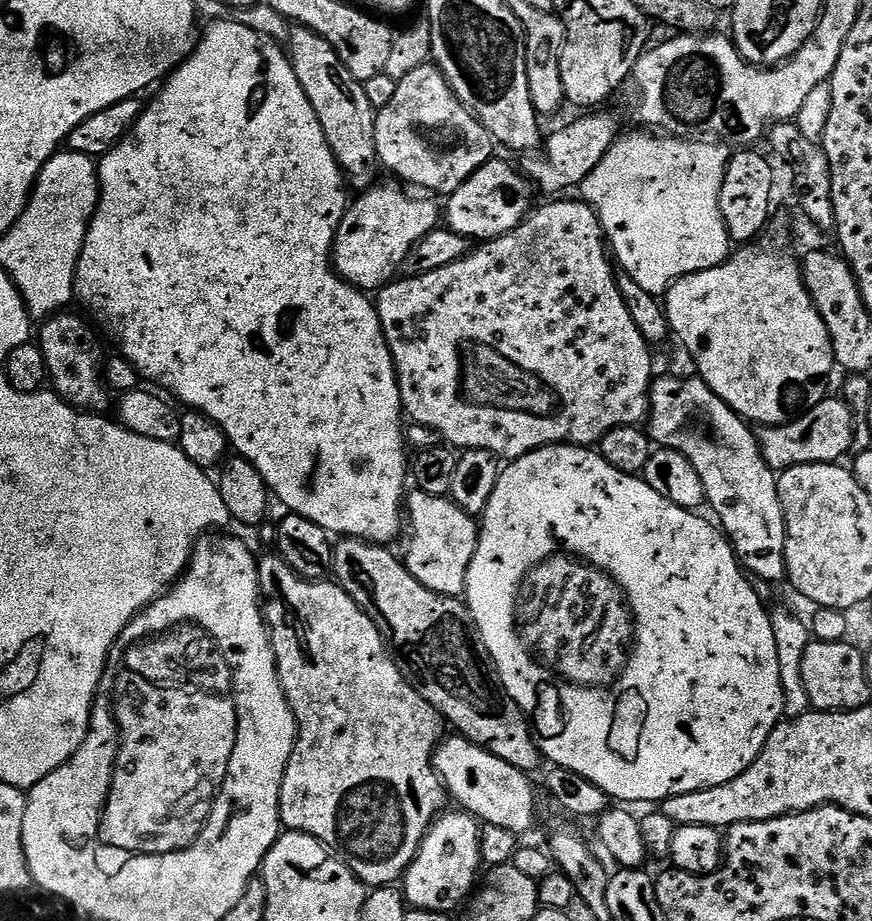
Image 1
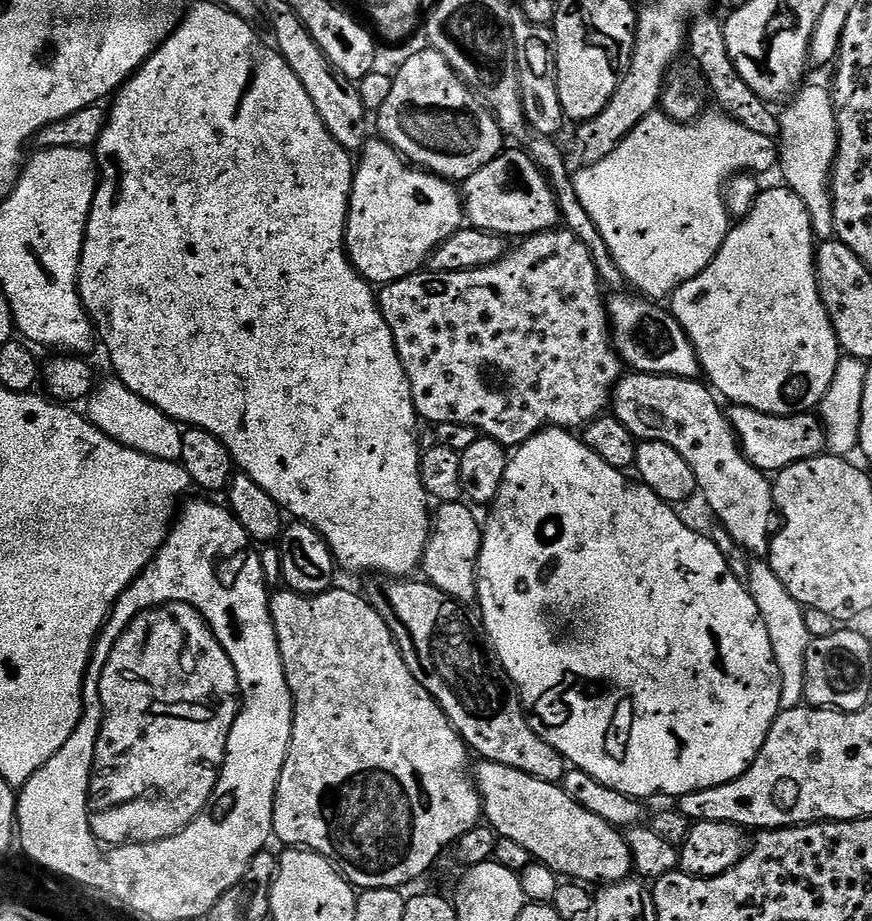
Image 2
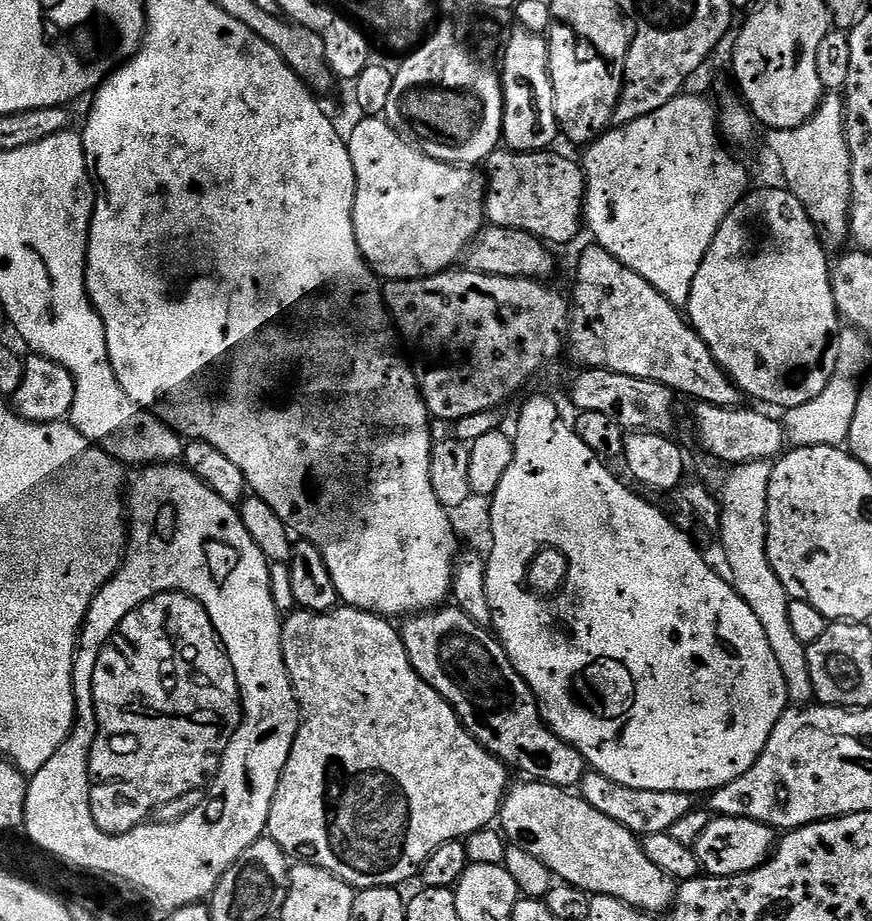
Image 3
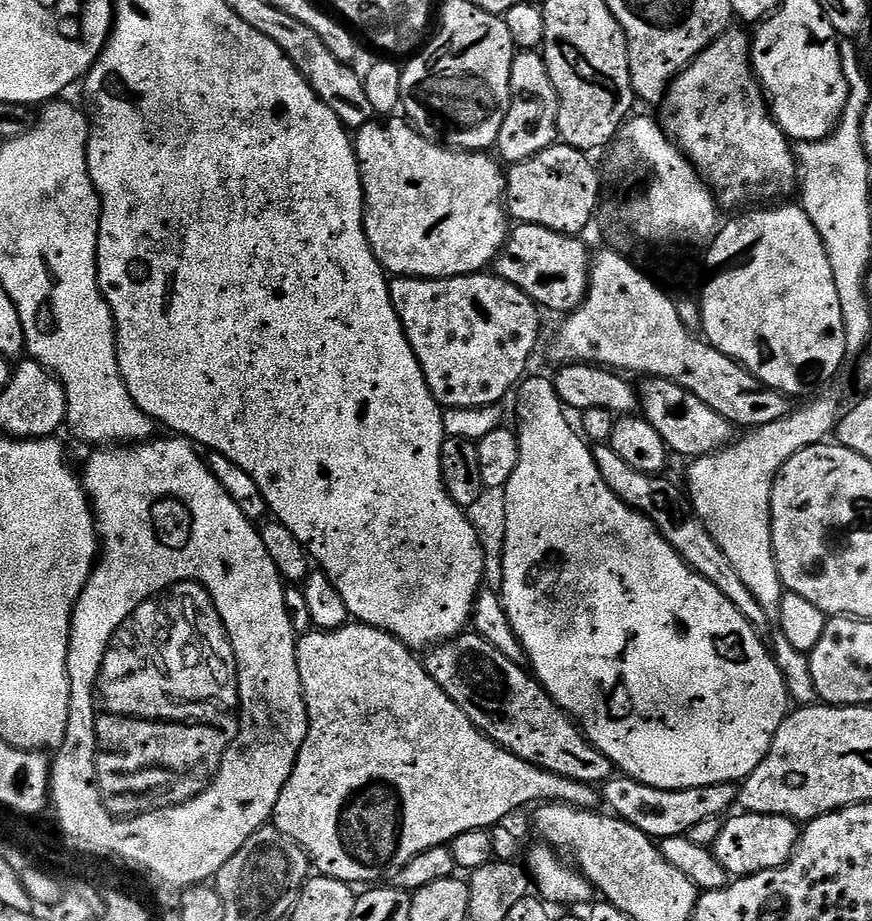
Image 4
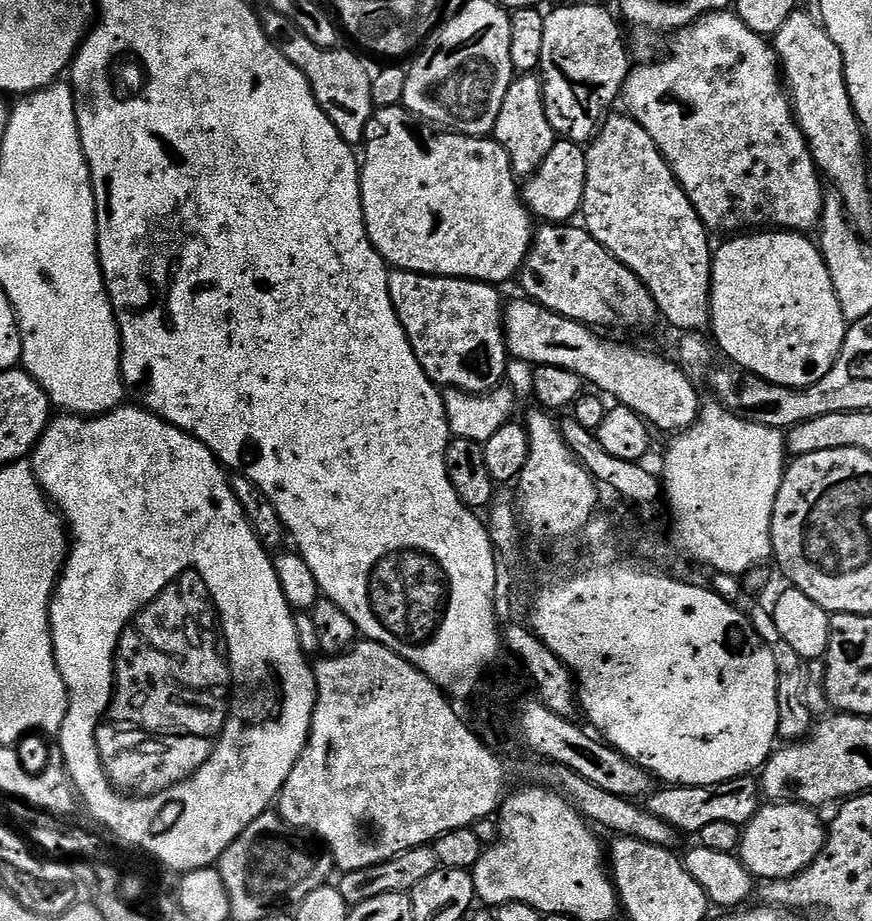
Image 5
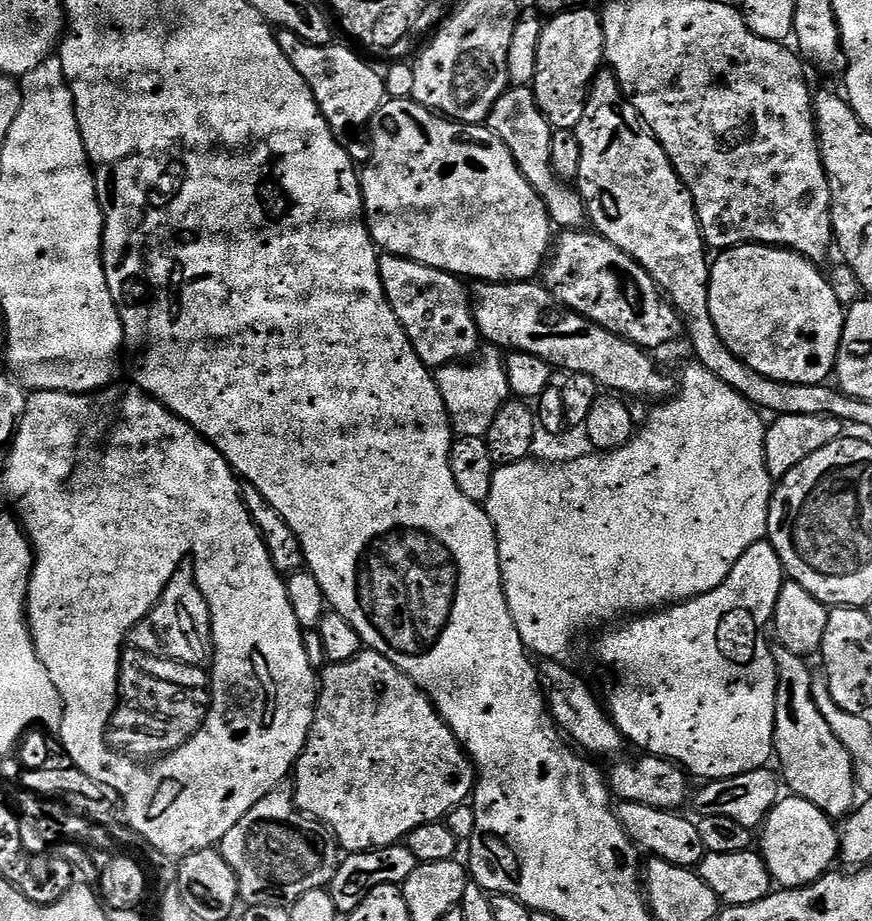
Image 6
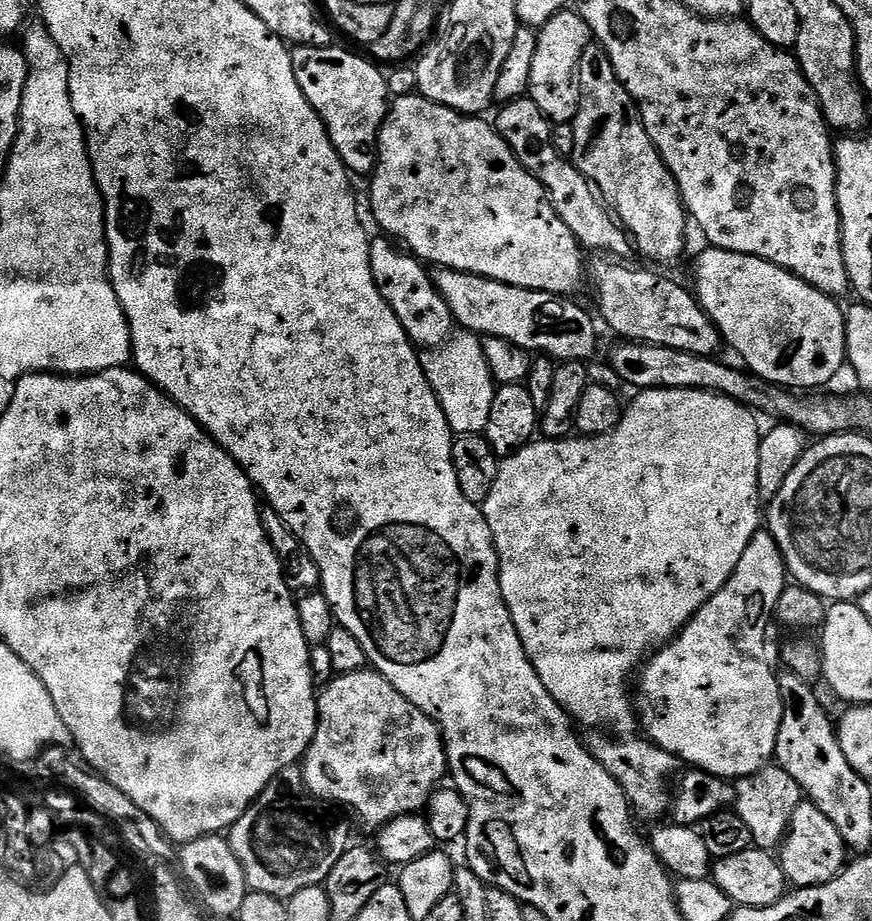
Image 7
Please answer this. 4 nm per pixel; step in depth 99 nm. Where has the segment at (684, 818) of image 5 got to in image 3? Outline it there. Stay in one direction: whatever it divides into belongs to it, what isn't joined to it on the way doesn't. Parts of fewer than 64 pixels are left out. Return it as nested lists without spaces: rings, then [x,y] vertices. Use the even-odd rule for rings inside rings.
[[[591,770],[585,771],[584,779],[578,785],[578,795],[590,806],[594,806],[594,810],[606,814],[606,818],[614,818],[618,826],[626,826],[626,830],[641,838],[671,833],[674,824],[694,810],[693,797],[689,793],[634,790],[634,786],[622,786],[622,782],[610,782],[610,778]]]

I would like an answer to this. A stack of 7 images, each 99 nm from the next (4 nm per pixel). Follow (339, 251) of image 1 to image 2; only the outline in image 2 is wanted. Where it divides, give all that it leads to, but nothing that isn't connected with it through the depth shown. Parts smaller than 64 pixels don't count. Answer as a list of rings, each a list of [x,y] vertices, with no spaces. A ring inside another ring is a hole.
[[[383,138],[369,139],[360,149],[344,242],[349,260],[369,284],[383,286],[415,276],[435,248],[465,224],[462,192],[453,181],[413,166]]]

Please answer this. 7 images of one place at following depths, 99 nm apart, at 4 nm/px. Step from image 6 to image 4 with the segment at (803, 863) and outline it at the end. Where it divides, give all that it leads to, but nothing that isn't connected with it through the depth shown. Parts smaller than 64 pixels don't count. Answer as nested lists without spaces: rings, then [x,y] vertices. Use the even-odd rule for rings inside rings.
[[[744,812],[740,816],[729,815],[718,834],[718,842],[710,851],[722,862],[729,877],[753,876],[771,868],[781,868],[795,854],[800,843],[801,825],[795,820],[774,814]]]

